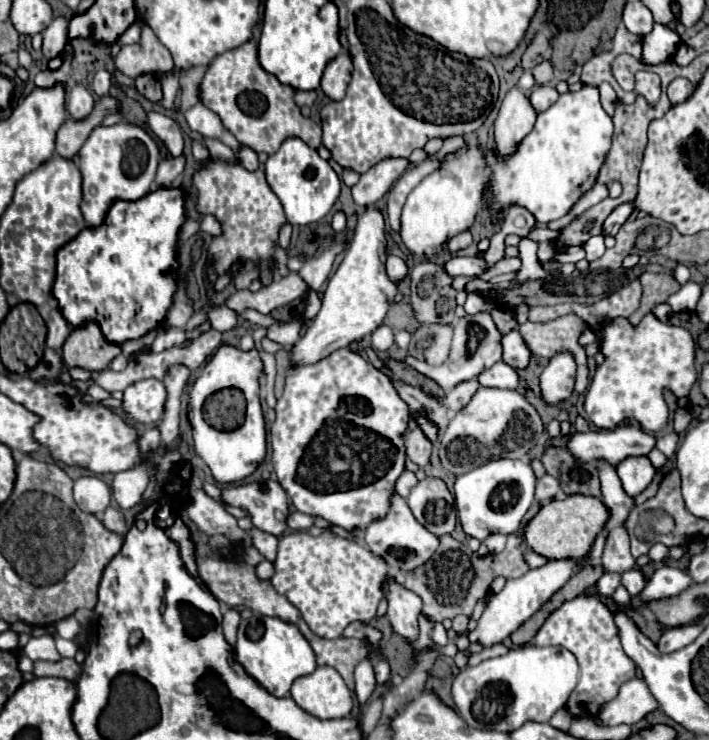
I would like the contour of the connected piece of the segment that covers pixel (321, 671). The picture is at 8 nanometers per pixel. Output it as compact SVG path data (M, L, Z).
M317 667L311 675L299 677L291 687L291 697L319 719L347 717L353 709L353 693L333 667Z

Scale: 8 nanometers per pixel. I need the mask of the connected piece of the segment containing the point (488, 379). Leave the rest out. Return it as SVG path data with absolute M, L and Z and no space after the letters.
M497 361L491 369L481 373L479 383L485 387L501 387L501 389L517 389L519 377L513 367L509 367L505 361Z

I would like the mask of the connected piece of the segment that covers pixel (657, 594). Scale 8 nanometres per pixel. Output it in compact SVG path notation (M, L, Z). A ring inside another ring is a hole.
M659 567L651 579L647 579L645 589L641 591L641 597L645 601L651 599L661 599L661 597L673 597L677 593L681 593L683 589L687 589L693 583L693 579L689 577L689 573L677 569L677 567Z

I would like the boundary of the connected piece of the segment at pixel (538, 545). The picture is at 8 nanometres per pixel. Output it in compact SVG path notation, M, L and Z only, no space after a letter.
M567 495L565 499L553 499L547 505L543 505L533 519L527 521L523 535L527 545L547 557L547 559L561 559L561 557L581 557L585 555L591 545L595 535L603 529L607 521L609 511L597 497L587 497L587 495Z

